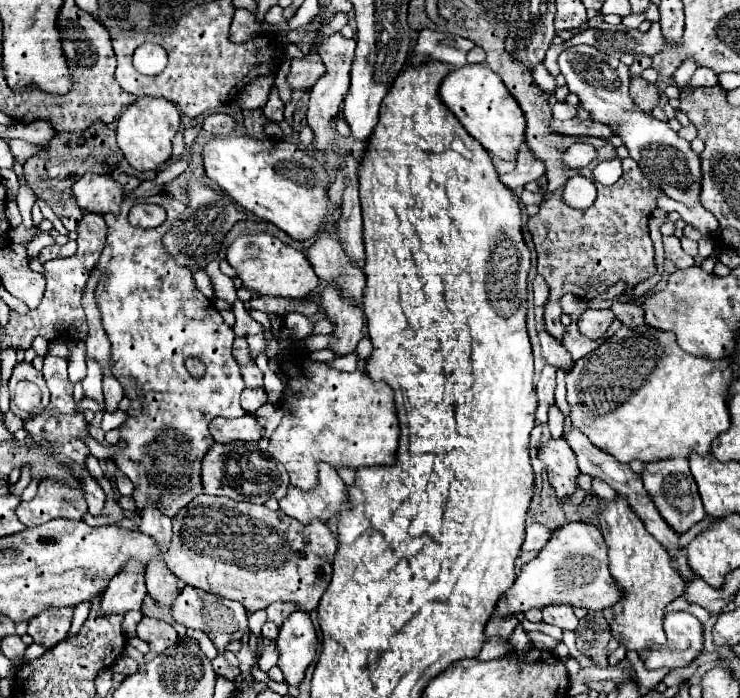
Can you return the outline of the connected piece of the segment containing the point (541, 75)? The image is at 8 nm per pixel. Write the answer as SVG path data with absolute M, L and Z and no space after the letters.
M537 66L535 70L533 70L533 78L535 78L535 82L537 82L537 86L541 88L541 90L545 90L545 92L549 92L549 94L553 94L555 92L555 78L545 70L545 66Z

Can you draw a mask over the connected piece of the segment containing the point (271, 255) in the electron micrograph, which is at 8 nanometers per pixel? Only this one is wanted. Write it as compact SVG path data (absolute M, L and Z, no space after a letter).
M269 234L239 236L227 248L227 262L235 268L237 276L243 282L243 288L261 296L285 296L297 300L311 294L319 284L319 278L315 276L305 254Z

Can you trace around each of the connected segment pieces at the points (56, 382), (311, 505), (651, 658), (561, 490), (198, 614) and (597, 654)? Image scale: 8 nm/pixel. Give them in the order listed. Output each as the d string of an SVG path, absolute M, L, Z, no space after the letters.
M47 356L45 358L45 366L43 366L43 376L45 382L51 390L51 402L45 408L45 412L41 412L39 416L33 416L29 420L25 420L25 430L31 434L31 438L35 442L49 442L55 444L55 452L57 458L65 464L73 464L73 466L83 466L89 450L87 446L81 442L81 434L87 430L87 422L83 420L83 414L75 414L77 404L73 402L73 384L67 378L67 360L65 358L55 358L55 356Z
M317 462L317 466L317 486L313 490L305 492L289 486L287 494L279 500L279 508L303 524L307 524L311 518L325 522L329 516L339 512L341 504L347 502L345 484L339 474L329 464Z
M669 612L663 622L667 644L639 654L647 670L687 666L703 650L703 624L689 612Z
M549 438L537 450L543 462L549 482L561 500L567 500L575 492L575 478L581 474L573 450L563 438Z
M185 586L179 592L177 600L171 606L171 616L177 624L183 624L185 628L195 628L195 630L205 632L211 638L211 642L215 644L217 652L225 652L227 644L241 638L247 628L247 610L245 610L245 606L241 606L241 602L225 600L215 594L197 590L193 586Z
M591 612L591 616L581 618L575 634L577 648L599 666L607 666L607 642L611 640L611 630L603 612Z

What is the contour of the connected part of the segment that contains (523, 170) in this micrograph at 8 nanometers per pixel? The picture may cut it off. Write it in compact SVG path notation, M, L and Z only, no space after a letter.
M525 148L525 150L519 154L519 160L517 160L515 170L509 172L509 174L499 174L499 180L501 180L507 188L515 190L515 188L523 188L527 182L537 180L537 178L543 176L543 174L545 174L543 162L539 162L539 160Z

